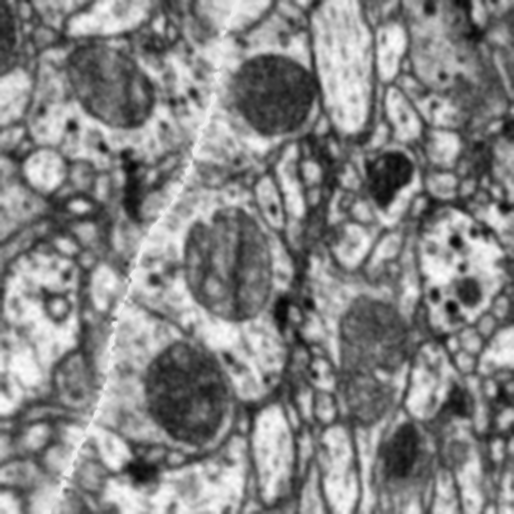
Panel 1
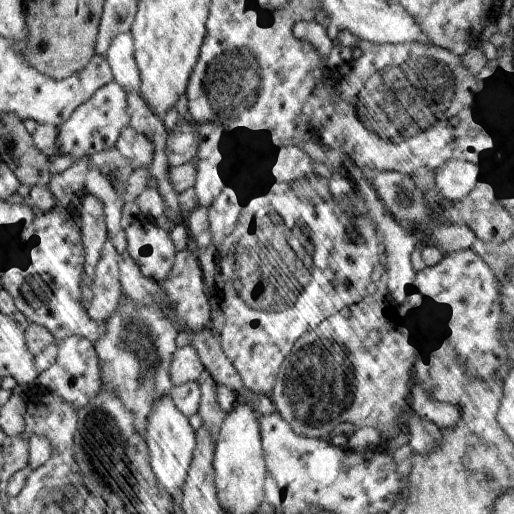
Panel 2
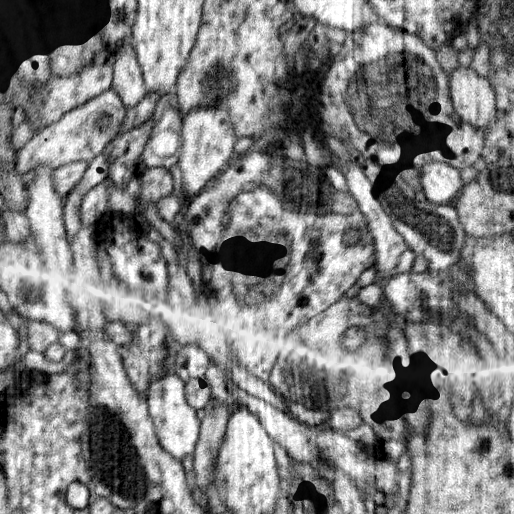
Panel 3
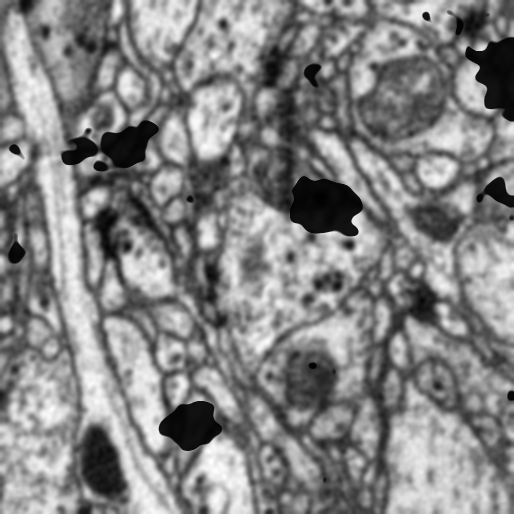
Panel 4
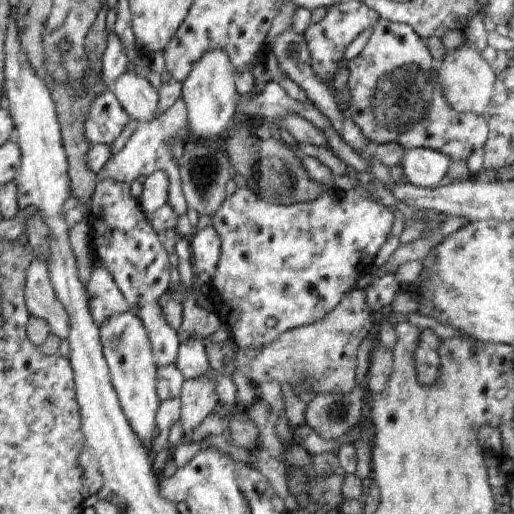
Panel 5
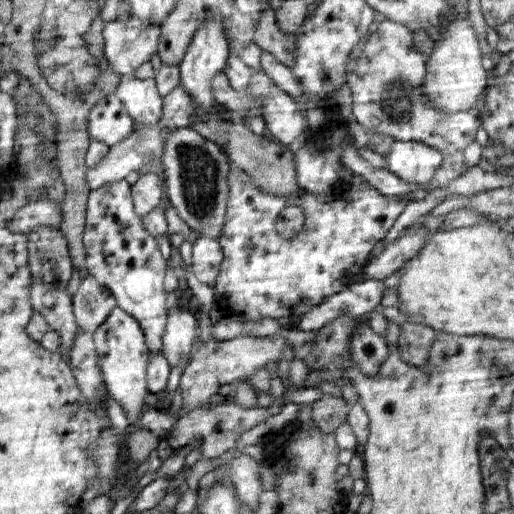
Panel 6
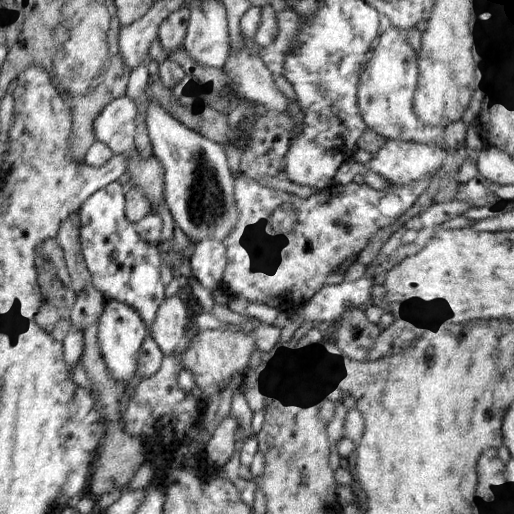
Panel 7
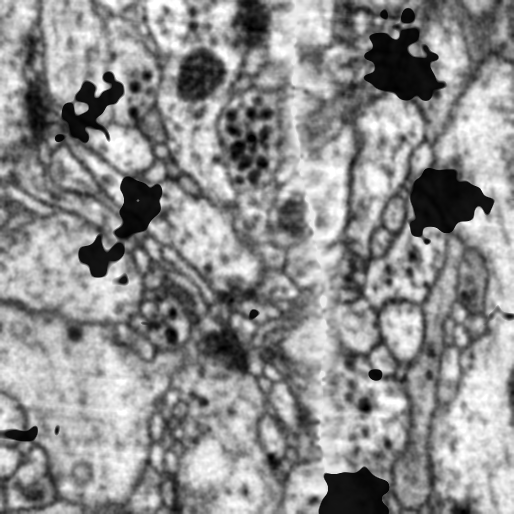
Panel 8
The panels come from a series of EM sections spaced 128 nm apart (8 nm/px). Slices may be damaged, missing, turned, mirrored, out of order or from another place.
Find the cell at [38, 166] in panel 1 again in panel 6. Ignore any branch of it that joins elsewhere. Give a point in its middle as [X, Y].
[414, 163]

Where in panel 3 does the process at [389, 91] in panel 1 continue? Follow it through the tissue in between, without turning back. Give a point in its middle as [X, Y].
[86, 132]

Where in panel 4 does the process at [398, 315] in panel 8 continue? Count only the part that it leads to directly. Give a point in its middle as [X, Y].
[132, 354]

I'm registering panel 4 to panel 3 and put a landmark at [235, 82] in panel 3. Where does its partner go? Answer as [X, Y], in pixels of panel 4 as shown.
[242, 79]

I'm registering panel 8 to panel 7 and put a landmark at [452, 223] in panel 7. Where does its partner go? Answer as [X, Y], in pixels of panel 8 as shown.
[64, 210]

